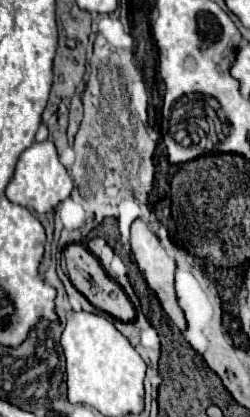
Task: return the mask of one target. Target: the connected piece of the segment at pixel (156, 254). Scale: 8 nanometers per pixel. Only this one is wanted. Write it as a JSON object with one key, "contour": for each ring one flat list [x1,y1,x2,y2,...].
{"contour":[[135,220,131,224,131,254,145,276,149,288,159,298,167,316,177,324,179,330,185,328,183,310,177,304,177,296,173,290,173,274,175,262,167,256,165,248,159,244,159,238,149,230,143,220]]}

